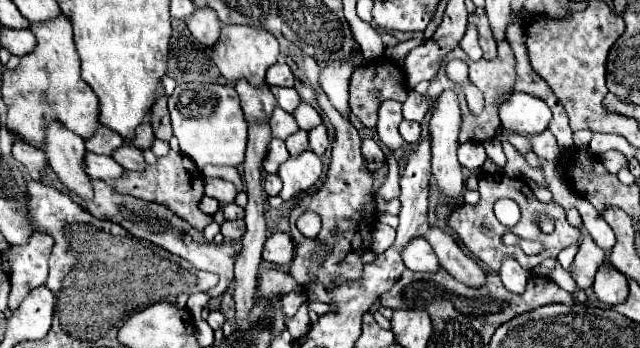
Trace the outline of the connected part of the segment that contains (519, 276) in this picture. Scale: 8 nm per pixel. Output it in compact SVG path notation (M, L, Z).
M506 259L506 263L502 263L498 275L502 277L504 287L516 295L526 289L526 283L530 279L530 271L524 271L514 259Z

